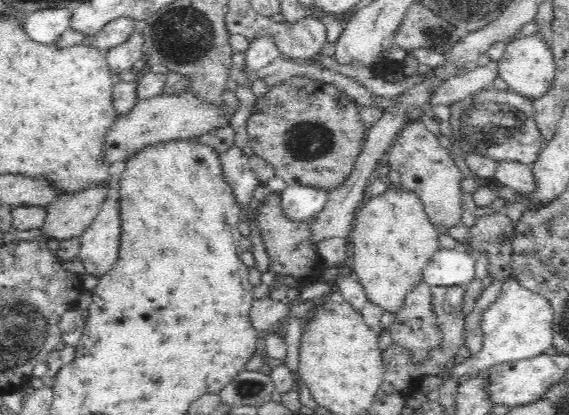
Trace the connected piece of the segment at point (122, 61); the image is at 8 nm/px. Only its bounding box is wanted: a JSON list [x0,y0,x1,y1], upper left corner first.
[106,33,145,82]

